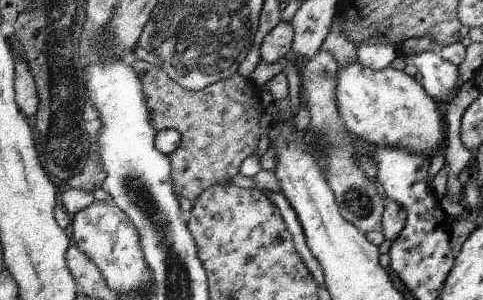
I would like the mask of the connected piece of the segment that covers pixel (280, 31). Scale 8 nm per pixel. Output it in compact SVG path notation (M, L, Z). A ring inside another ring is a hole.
M281 21L264 36L263 42L259 47L261 61L276 63L282 57L286 58L292 49L293 35L293 25Z

